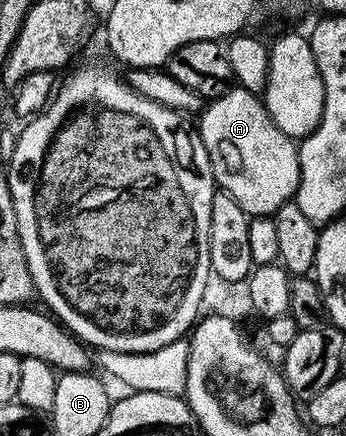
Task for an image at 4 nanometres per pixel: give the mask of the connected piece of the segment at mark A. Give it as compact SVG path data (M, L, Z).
M233 88L221 98L211 99L199 115L200 139L210 156L215 185L226 191L250 216L272 216L282 204L293 201L300 183L300 151L297 143L274 124L263 101L248 90Z

